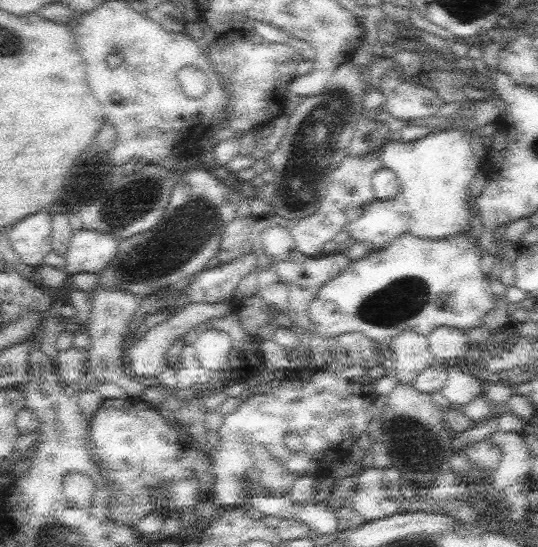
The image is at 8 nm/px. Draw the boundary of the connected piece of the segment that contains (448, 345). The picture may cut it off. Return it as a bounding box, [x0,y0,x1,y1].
[429,326,470,366]

